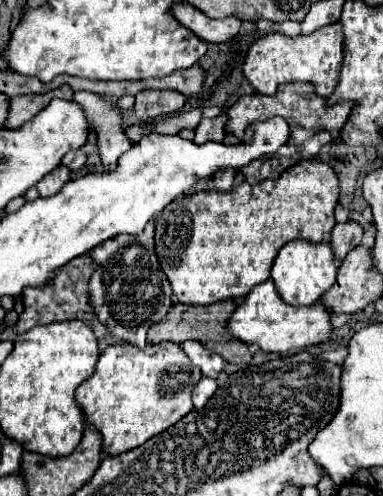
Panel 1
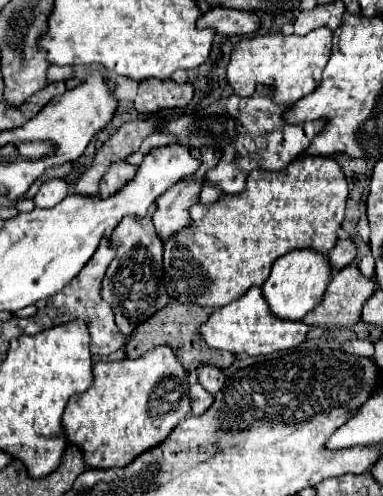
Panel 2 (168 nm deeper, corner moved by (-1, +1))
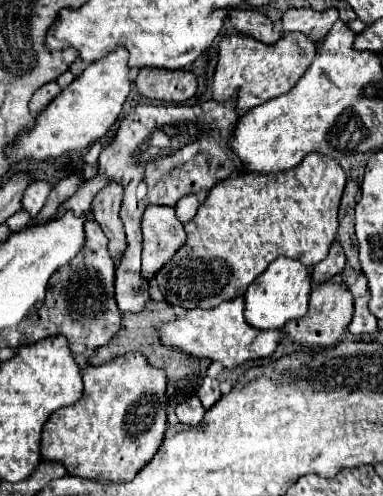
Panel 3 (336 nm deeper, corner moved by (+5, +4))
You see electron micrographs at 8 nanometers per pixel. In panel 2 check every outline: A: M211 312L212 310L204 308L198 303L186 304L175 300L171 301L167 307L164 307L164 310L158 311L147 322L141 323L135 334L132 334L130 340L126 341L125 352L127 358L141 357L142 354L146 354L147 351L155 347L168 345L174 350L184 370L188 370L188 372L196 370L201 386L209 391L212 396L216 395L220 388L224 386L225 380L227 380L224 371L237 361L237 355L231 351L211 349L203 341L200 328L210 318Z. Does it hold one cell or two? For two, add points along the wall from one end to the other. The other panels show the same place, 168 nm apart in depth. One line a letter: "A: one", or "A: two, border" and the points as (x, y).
A: two, border (194, 369), (202, 363), (206, 363), (224, 370)

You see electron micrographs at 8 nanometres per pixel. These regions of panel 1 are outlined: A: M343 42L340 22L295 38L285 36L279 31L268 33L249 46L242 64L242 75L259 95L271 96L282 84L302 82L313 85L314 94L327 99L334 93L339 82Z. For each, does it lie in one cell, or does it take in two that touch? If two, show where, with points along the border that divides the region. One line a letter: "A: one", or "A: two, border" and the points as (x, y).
A: one

